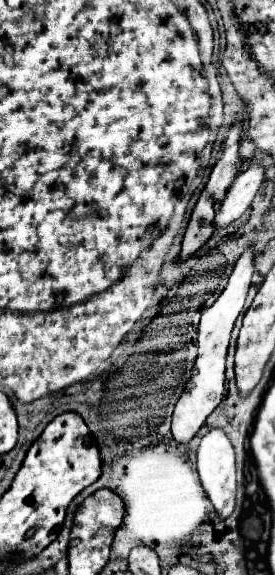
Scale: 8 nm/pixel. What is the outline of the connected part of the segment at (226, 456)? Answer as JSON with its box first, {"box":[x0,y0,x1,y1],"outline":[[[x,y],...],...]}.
{"box":[198,428,236,518],"outline":[[[212,428],[198,448],[198,474],[220,518],[226,518],[234,510],[236,502],[236,458],[222,428]]]}

